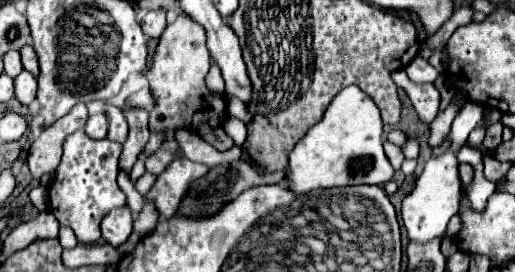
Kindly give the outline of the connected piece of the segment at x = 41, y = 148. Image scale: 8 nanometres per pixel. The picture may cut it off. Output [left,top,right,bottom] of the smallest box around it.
[27,105,87,179]

